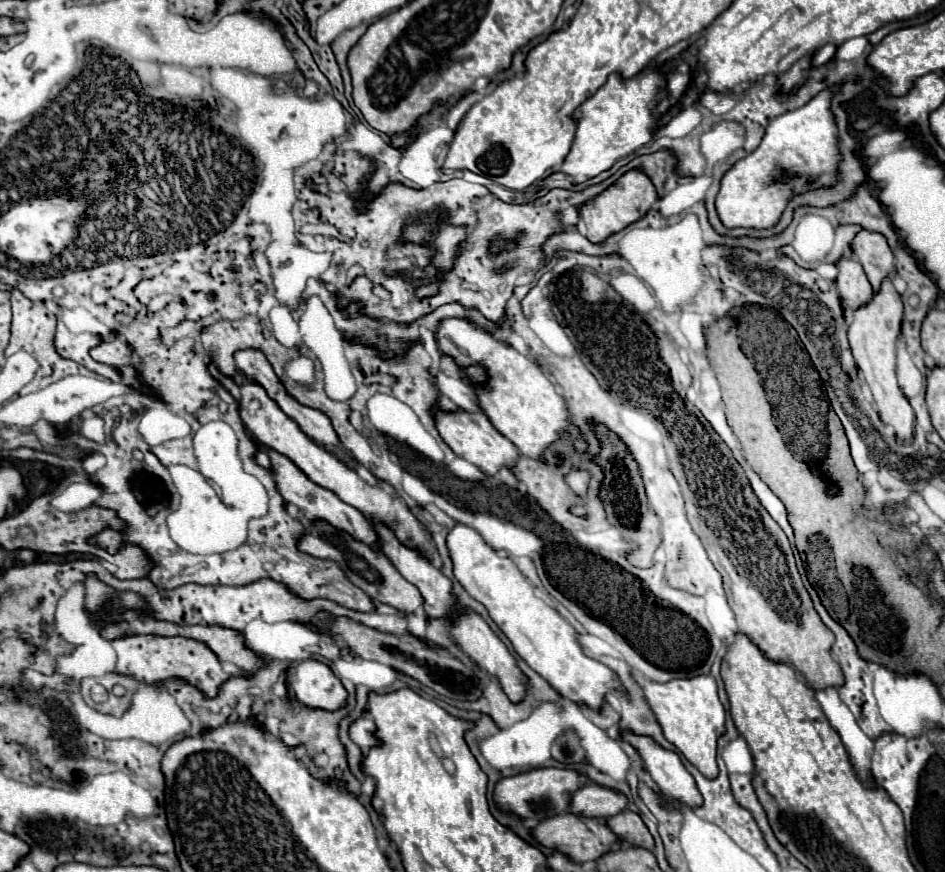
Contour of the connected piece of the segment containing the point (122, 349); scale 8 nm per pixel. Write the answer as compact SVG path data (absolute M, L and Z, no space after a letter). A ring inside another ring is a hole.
M112 339L112 341L100 341L94 349L90 349L90 355L106 365L122 367L122 365L134 365L132 363L132 351L126 343Z

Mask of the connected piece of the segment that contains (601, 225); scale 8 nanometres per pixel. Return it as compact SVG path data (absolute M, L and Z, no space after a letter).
M632 169L632 171L624 173L618 181L614 181L608 189L604 189L600 195L596 195L580 205L580 215L578 215L576 227L592 243L600 243L610 233L616 233L616 231L624 229L626 225L638 221L656 203L656 199L658 199L658 193L656 193L652 179L642 169Z

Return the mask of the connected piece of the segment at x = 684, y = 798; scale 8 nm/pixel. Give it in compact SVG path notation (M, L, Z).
M624 733L624 739L640 749L646 771L660 787L660 795L668 795L688 807L696 807L702 803L692 775L686 771L676 753L662 749L650 737L636 737L632 733Z

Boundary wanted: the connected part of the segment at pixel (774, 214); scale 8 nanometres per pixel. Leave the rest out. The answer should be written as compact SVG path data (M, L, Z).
M824 89L806 105L776 117L766 127L762 143L726 171L716 197L716 209L726 227L768 229L780 219L790 199L790 191L808 191L836 181L836 163L840 161L840 153L836 145L838 131L830 113L830 99L832 89Z

